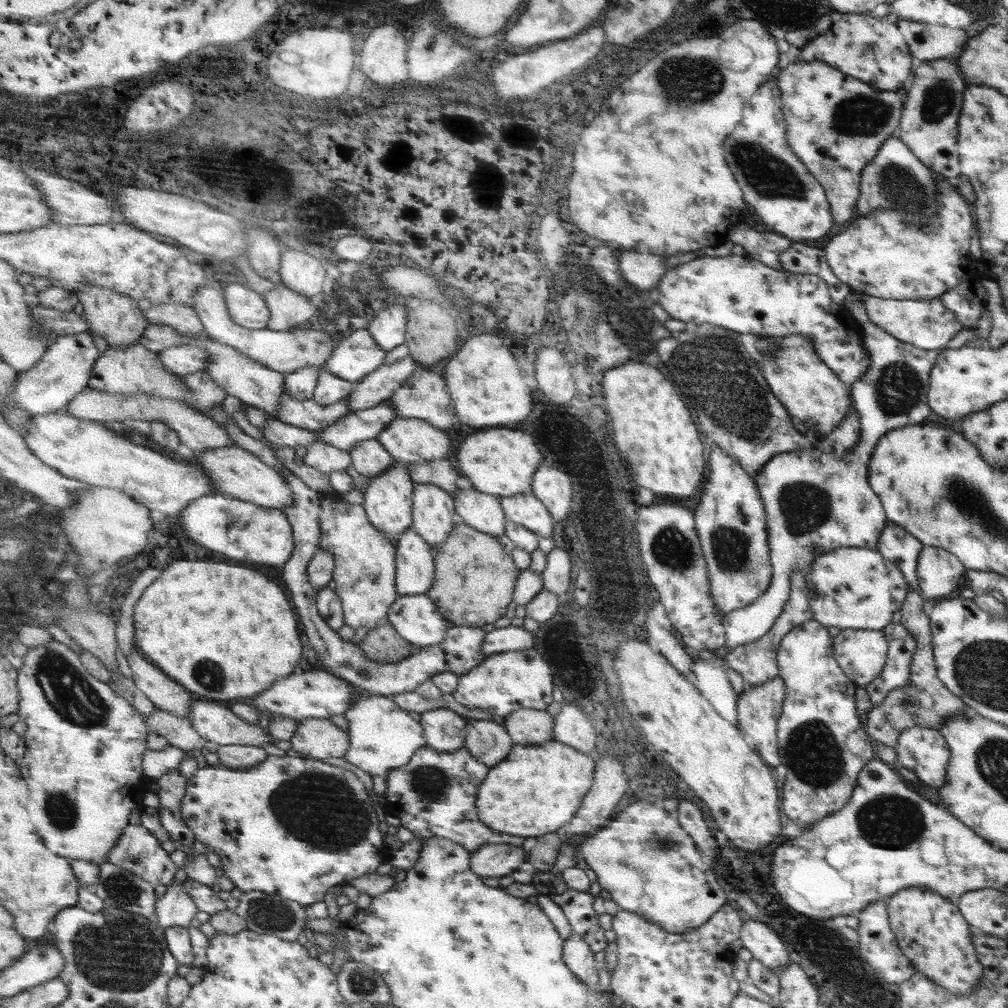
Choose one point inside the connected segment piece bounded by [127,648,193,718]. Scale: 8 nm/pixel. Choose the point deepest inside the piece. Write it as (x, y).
(165, 693)

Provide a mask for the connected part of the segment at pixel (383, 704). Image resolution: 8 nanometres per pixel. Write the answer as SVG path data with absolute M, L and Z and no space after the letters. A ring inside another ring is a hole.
M351 684L351 688L355 694L355 702L351 710L343 714L351 726L347 730L351 738L351 748L345 760L361 768L369 776L383 776L383 778L387 778L395 770L401 770L403 766L409 766L415 754L429 744L423 724L413 720L409 716L409 710L403 710L393 698L373 694L355 684Z

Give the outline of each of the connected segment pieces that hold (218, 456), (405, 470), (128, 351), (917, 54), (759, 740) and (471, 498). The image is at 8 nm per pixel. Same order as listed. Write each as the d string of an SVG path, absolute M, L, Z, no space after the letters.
M233 446L233 448L209 450L205 454L199 454L199 458L215 478L215 486L217 486L215 492L231 494L245 502L255 502L259 506L267 506L281 512L293 510L297 506L297 494L293 492L293 486L289 484L289 480L277 468L265 464L261 458L257 458L253 452L245 448Z
M397 464L393 470L375 478L365 492L365 512L373 528L377 528L387 538L401 538L407 530L413 530L413 512L415 512L415 482L409 474L409 466Z
M133 342L125 346L111 346L101 354L93 368L93 378L91 386L99 390L109 390L113 394L125 394L125 396L139 396L139 394L155 394L161 398L177 398L177 400L187 400L185 398L185 388L179 376L173 372L165 370L163 362L159 360L157 352L147 350L143 344Z
M895 20L899 34L903 36L909 54L915 62L935 60L935 58L959 58L961 50L969 42L967 30L947 24L927 24L927 22L909 22Z
M777 676L763 684L751 684L745 686L745 690L737 696L737 722L739 730L743 732L745 740L751 744L751 748L761 756L761 760L775 768L781 764L779 760L779 744L777 744L777 718L781 714L781 704L785 698L785 682Z
M457 488L451 492L455 496L457 504L457 516L465 520L467 526L489 534L489 536L505 536L505 526L507 526L507 516L503 512L501 498L479 492L477 488Z

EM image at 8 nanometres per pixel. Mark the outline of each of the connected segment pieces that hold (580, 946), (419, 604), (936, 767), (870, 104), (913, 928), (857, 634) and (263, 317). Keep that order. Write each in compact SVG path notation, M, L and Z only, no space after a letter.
M573 934L571 938L563 940L563 962L577 978L581 978L593 990L597 990L599 984L597 984L597 972L593 968L595 962L593 954L595 952L591 950L591 946L579 934Z
M399 596L393 606L387 624L395 626L395 630L409 642L419 648L441 646L449 638L451 622L441 614L437 604L423 596Z
M919 726L903 730L895 752L895 764L907 768L913 780L923 782L935 790L945 782L945 766L951 752L939 730Z
M797 60L775 76L785 122L785 144L825 190L835 224L843 224L857 206L863 166L873 160L881 142L897 132L901 118L899 92L873 90L873 86L817 60Z
M909 888L885 900L885 910L901 954L919 974L951 998L967 998L981 990L983 966L977 960L975 944L971 942L971 926L963 920L955 902L929 890Z
M841 630L833 638L833 652L839 670L853 682L855 688L869 686L887 662L887 640L879 630Z
M223 284L223 292L229 304L229 312L233 314L233 320L245 328L251 330L267 330L269 322L273 318L273 310L269 308L265 296L257 294L255 290L249 290L241 284Z

